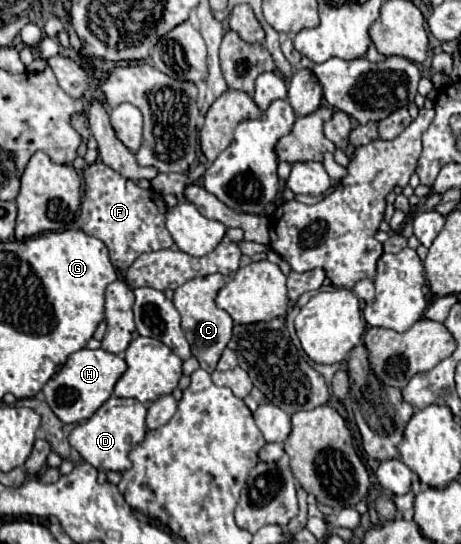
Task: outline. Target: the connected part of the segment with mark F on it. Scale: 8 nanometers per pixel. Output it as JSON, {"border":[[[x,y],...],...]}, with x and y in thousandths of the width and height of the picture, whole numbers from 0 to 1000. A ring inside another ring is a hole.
{"border":[[[215,292],[180,311],[180,329],[184,329],[184,355],[176,369],[171,417],[189,432],[210,436],[232,450],[241,483],[254,494],[271,498],[302,469],[323,461],[367,458],[375,450],[375,439],[358,421],[358,373],[349,362],[341,362],[341,355],[302,347],[289,333],[267,329],[258,318],[241,314]],[[210,344],[219,344],[215,355]]]}

